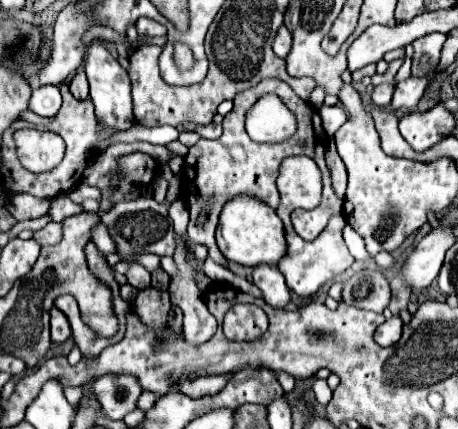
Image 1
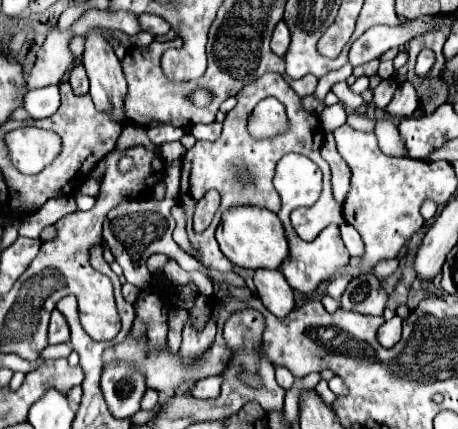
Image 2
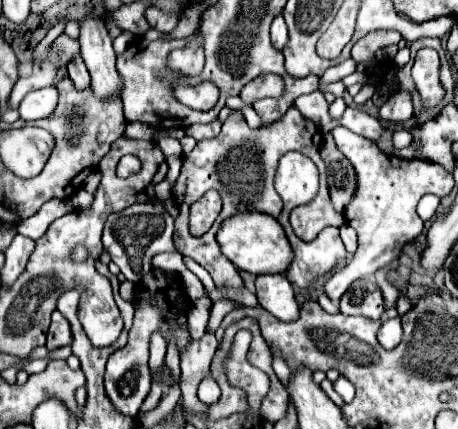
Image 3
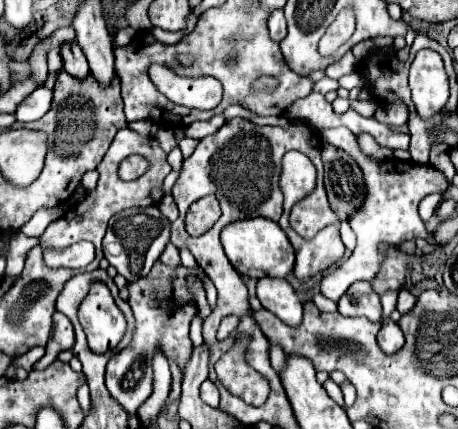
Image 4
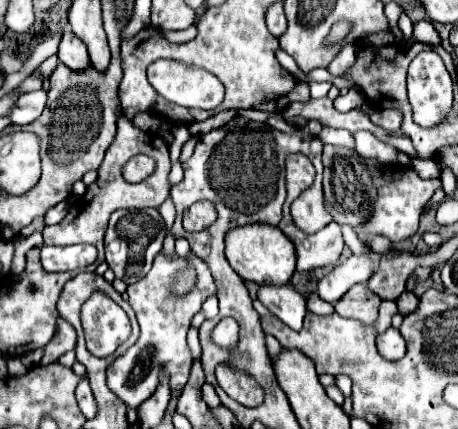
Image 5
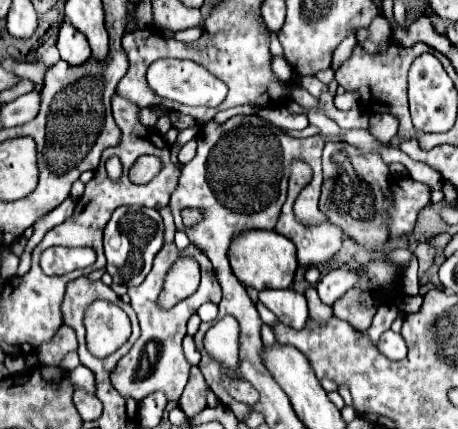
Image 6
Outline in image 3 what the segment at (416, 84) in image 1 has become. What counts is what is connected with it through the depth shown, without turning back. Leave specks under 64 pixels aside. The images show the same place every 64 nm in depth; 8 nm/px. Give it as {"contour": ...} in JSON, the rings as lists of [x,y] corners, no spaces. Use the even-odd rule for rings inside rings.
{"contour":[[[396,92],[392,94],[384,106],[380,106],[378,116],[386,122],[394,122],[394,124],[402,124],[406,120],[412,118],[412,100],[406,92]]]}

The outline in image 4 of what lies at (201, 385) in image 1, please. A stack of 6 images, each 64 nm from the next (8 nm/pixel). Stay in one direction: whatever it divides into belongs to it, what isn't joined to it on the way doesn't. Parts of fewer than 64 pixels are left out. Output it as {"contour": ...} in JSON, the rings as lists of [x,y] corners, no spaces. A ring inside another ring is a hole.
{"contour":[[[206,380],[206,382],[200,386],[200,396],[202,396],[202,400],[204,400],[208,406],[218,408],[218,388],[216,388],[210,380]]]}

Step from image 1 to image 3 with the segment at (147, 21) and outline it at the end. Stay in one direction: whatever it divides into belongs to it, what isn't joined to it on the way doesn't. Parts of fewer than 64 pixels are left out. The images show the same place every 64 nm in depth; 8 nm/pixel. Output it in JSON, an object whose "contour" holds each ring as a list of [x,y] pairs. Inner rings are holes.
{"contour":[[[150,6],[146,10],[146,20],[152,28],[160,30],[160,32],[172,32],[178,24],[178,14],[170,14],[170,12],[164,12],[160,10],[158,6]]]}

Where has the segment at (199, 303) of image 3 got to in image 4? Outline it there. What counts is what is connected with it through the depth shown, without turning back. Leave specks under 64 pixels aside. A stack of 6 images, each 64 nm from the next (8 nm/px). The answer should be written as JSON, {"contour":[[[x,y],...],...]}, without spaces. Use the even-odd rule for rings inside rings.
{"contour":[[[196,316],[194,320],[192,320],[192,326],[190,326],[190,340],[192,340],[192,344],[194,346],[202,346],[202,320]]]}

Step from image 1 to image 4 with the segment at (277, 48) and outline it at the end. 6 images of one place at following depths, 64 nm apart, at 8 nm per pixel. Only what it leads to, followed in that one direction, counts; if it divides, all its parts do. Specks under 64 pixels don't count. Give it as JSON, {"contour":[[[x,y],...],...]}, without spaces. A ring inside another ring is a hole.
{"contour":[[[274,10],[270,14],[268,28],[270,28],[272,40],[276,40],[276,42],[280,42],[286,36],[286,20],[284,20],[284,12],[282,10]]]}

